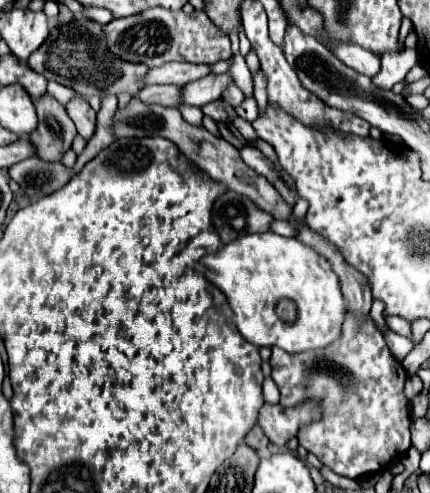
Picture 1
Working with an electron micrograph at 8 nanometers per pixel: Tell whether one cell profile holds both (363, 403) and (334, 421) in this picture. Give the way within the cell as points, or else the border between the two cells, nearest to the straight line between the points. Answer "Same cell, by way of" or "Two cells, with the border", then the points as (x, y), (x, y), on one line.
Same cell, by way of (347, 410)

